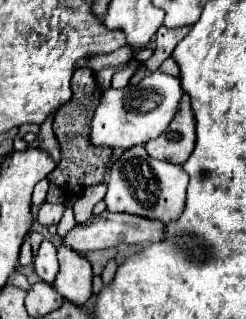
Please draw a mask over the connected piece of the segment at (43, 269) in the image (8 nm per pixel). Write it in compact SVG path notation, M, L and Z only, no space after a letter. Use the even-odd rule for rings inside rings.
M44 241L40 245L38 255L34 257L34 267L42 281L46 281L50 285L54 283L56 273L58 273L58 259L56 259L56 247L50 241Z

